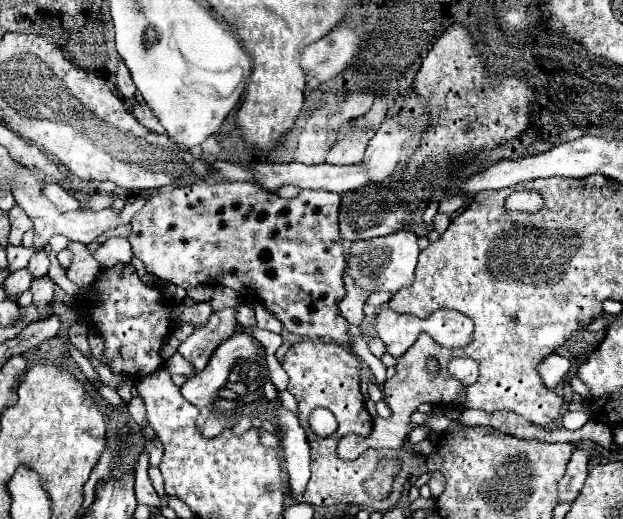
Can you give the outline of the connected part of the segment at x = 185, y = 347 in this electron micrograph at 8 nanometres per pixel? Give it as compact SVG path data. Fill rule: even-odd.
M226 308L222 312L216 312L210 316L208 324L202 330L194 330L194 334L180 344L178 352L194 364L196 372L202 372L202 368L210 360L210 352L222 344L222 340L228 340L234 334L236 326L236 310Z

